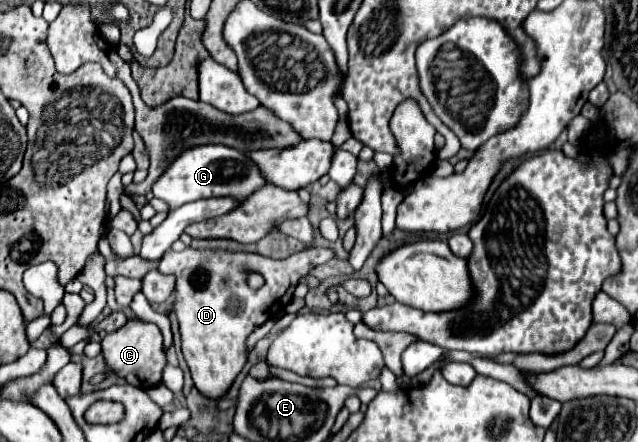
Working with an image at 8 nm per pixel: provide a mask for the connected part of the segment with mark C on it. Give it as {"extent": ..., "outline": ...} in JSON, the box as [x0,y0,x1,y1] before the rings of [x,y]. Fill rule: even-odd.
{"extent":[101,318,167,390],"outline":[[[139,318],[127,320],[125,326],[107,334],[101,340],[101,346],[103,346],[103,356],[109,364],[109,370],[115,372],[117,376],[125,378],[131,386],[147,390],[161,382],[161,372],[163,372],[167,360],[163,354],[163,336],[161,336],[161,330],[157,324],[145,322]]]}

